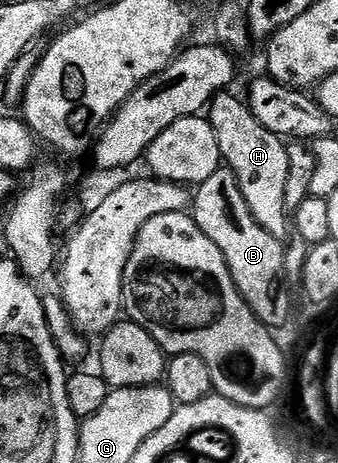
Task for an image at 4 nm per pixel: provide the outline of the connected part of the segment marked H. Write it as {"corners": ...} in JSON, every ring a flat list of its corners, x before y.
{"corners":[[232,93,213,97,206,108,206,117,218,137,218,149,223,166,234,173,238,189,258,225,270,237,284,241,290,235,290,213,286,209,286,183,290,176,288,147,281,136,270,133,266,125,254,117,243,98,235,99]]}

